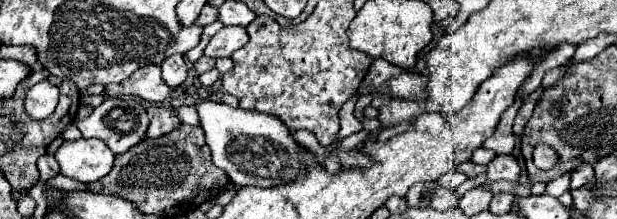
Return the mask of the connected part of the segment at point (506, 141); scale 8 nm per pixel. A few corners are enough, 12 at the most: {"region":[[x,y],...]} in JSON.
{"region":[[517,102],[501,114],[495,134],[483,148],[495,154],[511,154],[515,136],[511,132]]}

